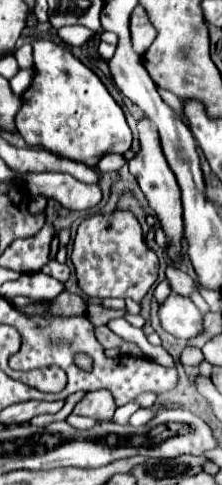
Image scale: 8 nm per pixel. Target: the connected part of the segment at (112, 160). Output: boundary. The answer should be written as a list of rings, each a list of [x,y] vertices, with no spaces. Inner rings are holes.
[[[114,153],[103,157],[97,166],[103,172],[113,172],[119,170],[125,163],[123,155]]]

